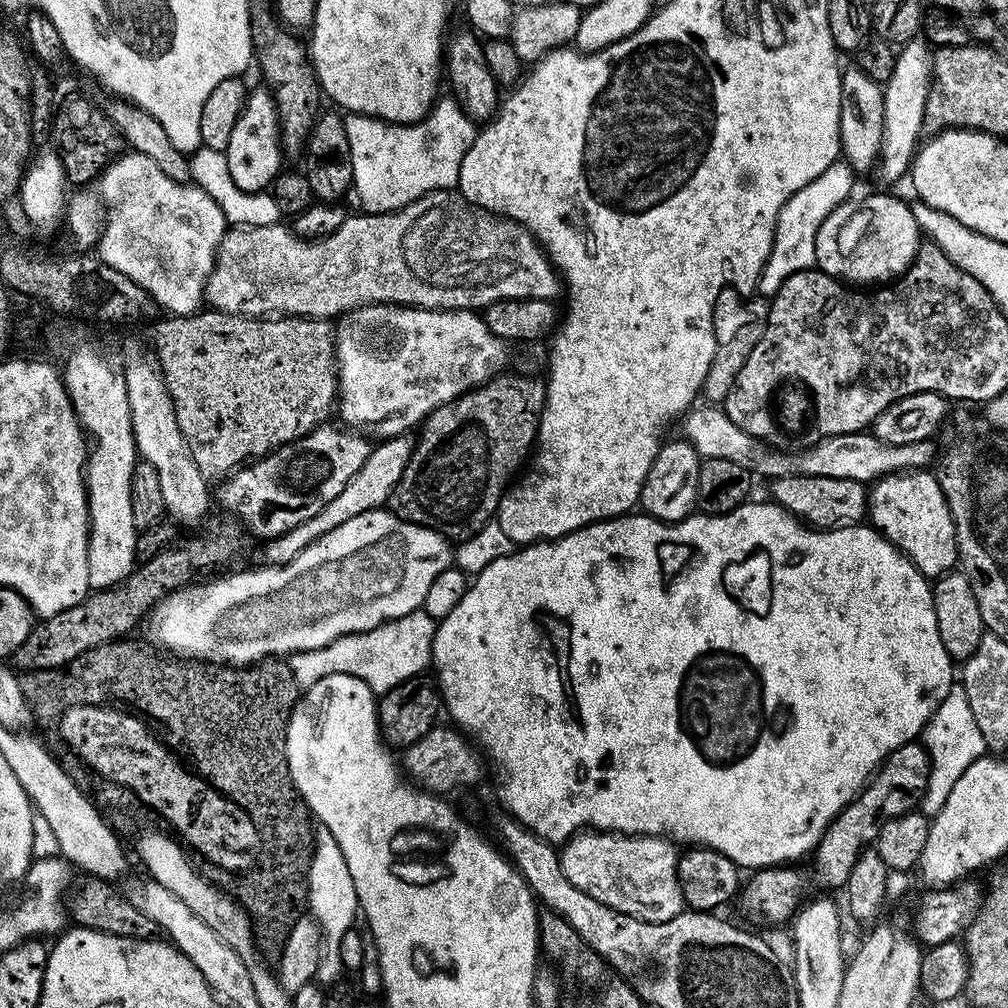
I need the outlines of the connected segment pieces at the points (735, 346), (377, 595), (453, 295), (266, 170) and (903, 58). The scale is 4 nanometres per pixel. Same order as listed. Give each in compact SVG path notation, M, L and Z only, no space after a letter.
M724 288L718 298L715 299L714 322L715 338L717 349L714 360L711 362L710 370L704 379L702 394L708 398L711 403L721 403L730 387L734 384L734 378L746 364L746 360L753 353L755 346L762 340L762 335L768 329L769 305L763 301L757 300L751 307L748 306L741 293L732 288Z
M384 508L367 511L347 519L344 524L336 526L334 530L330 530L324 536L310 543L289 564L274 564L263 566L264 568L250 568L246 572L232 572L222 580L204 584L201 588L186 586L165 596L151 609L150 618L152 616L152 621L148 624L148 632L152 635L153 642L160 647L157 649L163 650L173 657L189 662L203 662L208 666L231 666L233 669L240 670L245 666L259 664L260 661L269 658L284 658L294 652L320 649L320 647L333 643L341 636L370 631L387 620L404 617L414 610L421 609L431 583L442 570L451 567L453 562L454 550L451 541L441 535L440 532L436 532L432 528L422 527L420 524L407 523Z
M445 190L442 192L427 192L422 199L416 200L413 204L407 204L404 208L399 208L397 212L377 212L375 214L359 214L360 216L349 215L347 219L342 222L338 229L334 230L328 236L324 236L320 239L304 239L301 236L296 235L289 227L285 227L283 223L278 224L262 224L251 226L238 226L228 231L225 231L223 240L220 243L219 250L216 253L216 268L211 272L211 276L208 279L207 286L205 288L205 301L215 310L224 313L234 314L235 316L254 316L262 318L272 315L285 315L285 316L311 316L313 318L336 318L341 314L346 313L351 308L361 308L363 304L383 303L383 304L403 304L405 306L411 306L414 308L430 308L433 310L483 310L488 307L489 304L498 302L499 300L517 300L518 298L538 298L539 300L551 300L557 299L556 295L561 295L562 292L562 280L558 275L555 268L552 266L552 261L548 259L548 253L540 247L539 242L536 241L536 237L528 231L527 228L523 228L516 220L510 220L506 216L499 214L493 214L483 208L477 208L475 204L472 204L465 196L460 195L456 190Z
M259 87L249 94L248 100L246 96L243 101L240 114L230 130L230 142L222 149L226 158L226 166L230 166L230 178L234 178L234 186L238 186L238 190L247 192L268 192L282 171L280 163L286 159L286 153L280 142L280 119L276 113L276 103L267 87Z
M923 39L911 40L899 49L894 74L890 74L884 89L884 137L880 147L880 159L878 161L878 173L884 184L896 184L900 179L909 175L912 161L921 143L920 136L924 132L924 111L928 101L928 91L932 89L932 52L929 45Z

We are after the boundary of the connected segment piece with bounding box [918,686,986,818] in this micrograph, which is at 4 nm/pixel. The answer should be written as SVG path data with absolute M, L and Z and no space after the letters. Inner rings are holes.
M954 686L946 694L946 698L934 710L922 733L924 749L930 754L930 778L923 796L918 801L919 811L931 818L942 810L950 790L954 790L954 782L966 774L966 770L978 757L985 755L986 749L982 730L978 730L978 722L974 722L974 714L970 711L970 698L966 698L963 686Z

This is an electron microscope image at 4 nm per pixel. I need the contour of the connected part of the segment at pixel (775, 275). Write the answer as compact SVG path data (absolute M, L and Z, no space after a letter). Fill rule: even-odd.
M847 163L831 164L825 172L818 174L818 178L814 178L814 182L807 184L803 192L789 200L787 208L781 210L778 234L772 243L772 256L760 275L758 292L761 297L775 296L787 276L795 272L807 272L815 265L818 226L822 226L830 213L845 203L846 198L851 197L848 195L852 192L852 179L854 173Z

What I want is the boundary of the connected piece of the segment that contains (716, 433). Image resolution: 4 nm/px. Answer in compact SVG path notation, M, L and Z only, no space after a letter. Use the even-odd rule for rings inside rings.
M696 406L679 421L683 439L693 444L704 458L726 458L738 462L738 466L748 469L757 477L768 476L821 476L822 478L850 478L861 482L875 482L883 476L895 476L898 472L924 470L932 460L932 440L910 442L906 446L894 446L882 442L867 431L851 432L845 436L831 436L819 440L811 448L800 451L781 450L764 443L763 440L738 430L734 422L724 413L723 407Z

